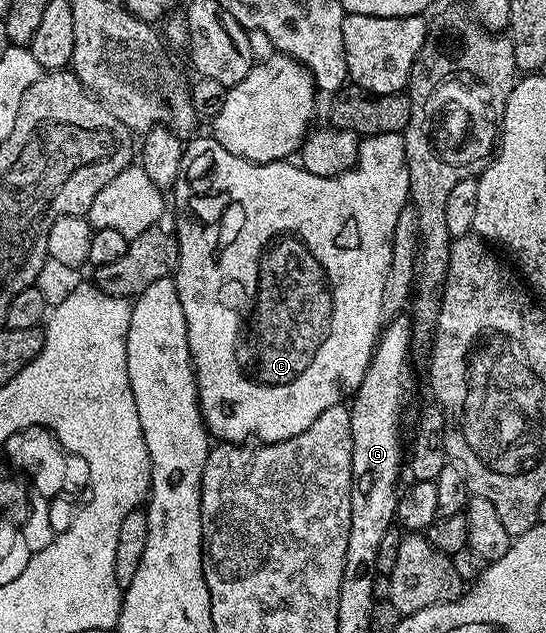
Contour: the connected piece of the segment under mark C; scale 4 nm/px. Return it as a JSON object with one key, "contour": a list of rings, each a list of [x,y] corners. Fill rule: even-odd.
{"contour":[[[401,133],[362,137],[352,168],[338,177],[321,177],[304,171],[301,164],[289,160],[254,165],[232,155],[232,151],[224,151],[213,135],[197,137],[190,139],[195,141],[185,142],[180,175],[172,187],[172,229],[178,239],[178,268],[172,276],[180,295],[180,307],[184,307],[190,362],[194,364],[194,378],[198,384],[198,406],[211,438],[222,443],[246,443],[253,439],[271,445],[292,439],[292,435],[300,435],[300,431],[308,431],[328,407],[343,400],[345,393],[346,396],[353,394],[364,379],[364,371],[368,371],[368,363],[384,328],[384,279],[388,279],[388,267],[392,263],[392,235],[396,231],[396,219],[400,219],[400,211],[407,208],[410,196],[404,139]]]}

